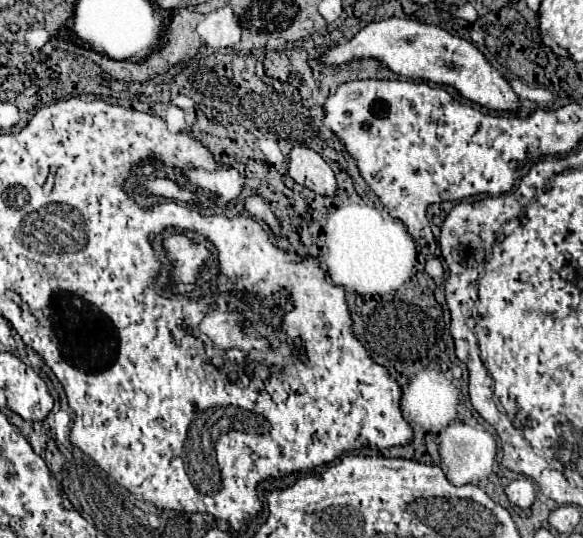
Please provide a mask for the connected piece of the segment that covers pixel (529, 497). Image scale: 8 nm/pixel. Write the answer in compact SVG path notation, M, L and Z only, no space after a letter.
M517 479L517 481L511 481L505 487L505 495L507 495L507 499L509 499L511 505L527 509L527 507L533 505L535 489L533 489L533 483L529 479Z

